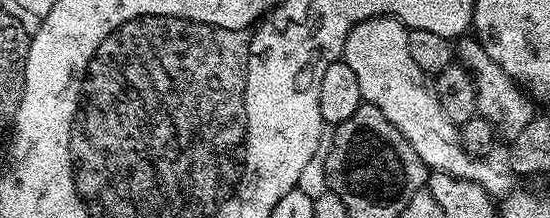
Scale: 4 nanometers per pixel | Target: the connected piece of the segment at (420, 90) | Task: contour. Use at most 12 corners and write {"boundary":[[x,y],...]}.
{"boundary":[[393,16],[348,32],[363,103],[431,171],[509,194],[511,175],[462,147]]}

